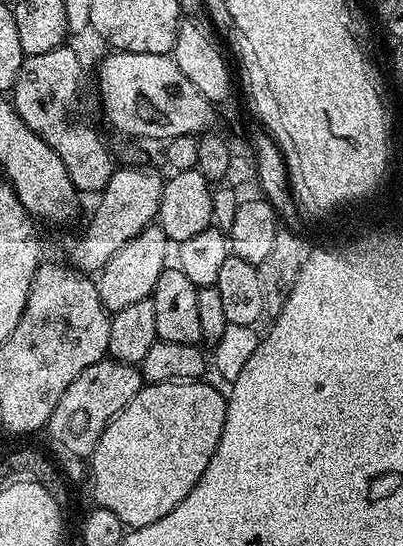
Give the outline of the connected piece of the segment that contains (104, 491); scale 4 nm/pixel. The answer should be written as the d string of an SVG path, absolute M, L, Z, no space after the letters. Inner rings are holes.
M205 380L192 383L143 384L142 389L108 423L92 454L94 461L94 497L101 508L112 511L123 527L139 529L156 519L164 519L196 487L204 467L212 459L224 431L226 397Z

